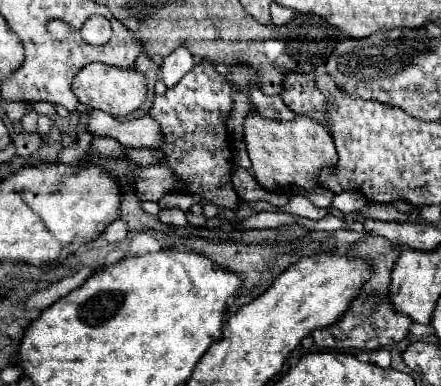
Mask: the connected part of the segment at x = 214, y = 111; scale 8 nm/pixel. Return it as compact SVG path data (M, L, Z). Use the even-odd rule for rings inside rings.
M210 61L194 65L184 79L154 99L150 115L160 123L166 143L160 147L168 155L168 167L180 177L188 193L198 193L214 205L238 207L240 197L230 181L232 171L232 145L226 137L226 119L232 111L232 87L220 73L214 71ZM216 165L216 169L206 169Z

